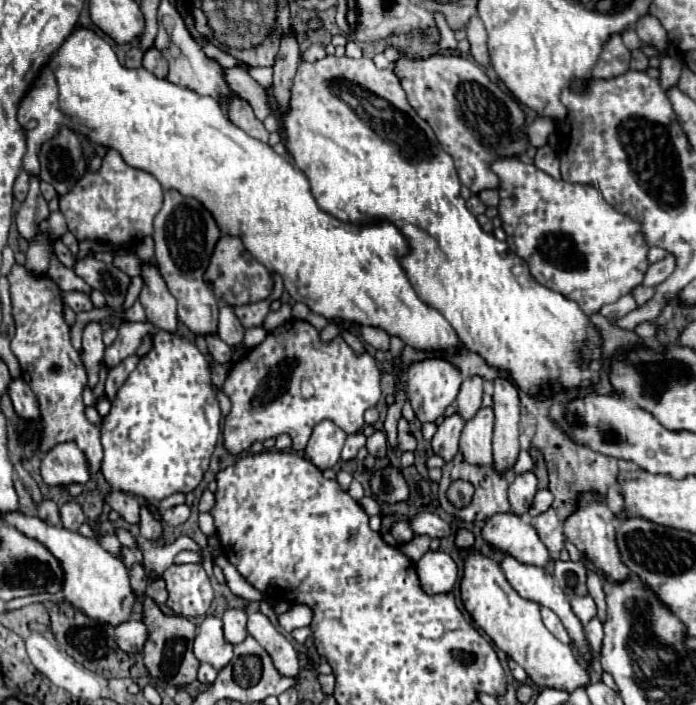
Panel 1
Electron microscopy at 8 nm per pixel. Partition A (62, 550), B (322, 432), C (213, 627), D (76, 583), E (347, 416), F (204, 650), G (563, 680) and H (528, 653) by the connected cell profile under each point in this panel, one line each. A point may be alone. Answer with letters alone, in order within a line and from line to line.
A D
B
C F
E
G H

